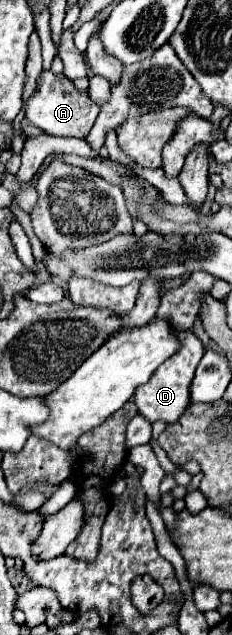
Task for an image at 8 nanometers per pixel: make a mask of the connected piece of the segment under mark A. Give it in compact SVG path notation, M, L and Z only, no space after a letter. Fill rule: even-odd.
M52 71L40 73L36 97L32 97L24 103L26 103L26 109L24 109L26 119L32 125L36 125L38 129L42 129L46 135L52 135L52 137L84 139L90 133L90 129L92 129L92 125L100 113L100 107L90 101L88 93L78 91L68 77L54 75Z

